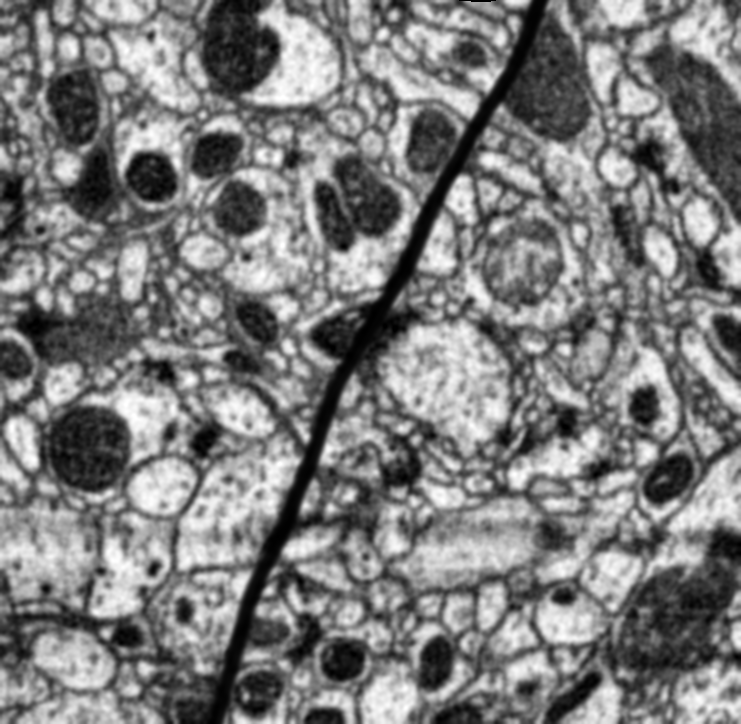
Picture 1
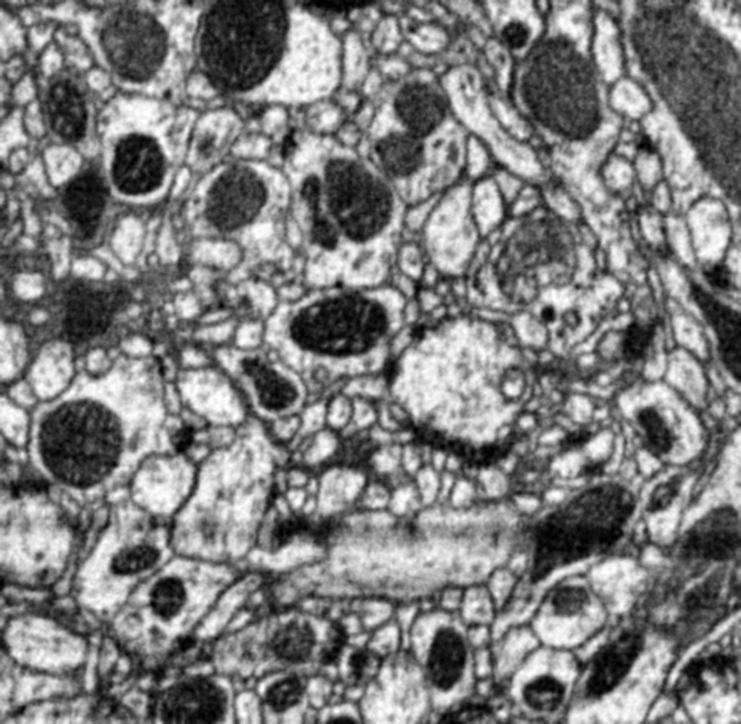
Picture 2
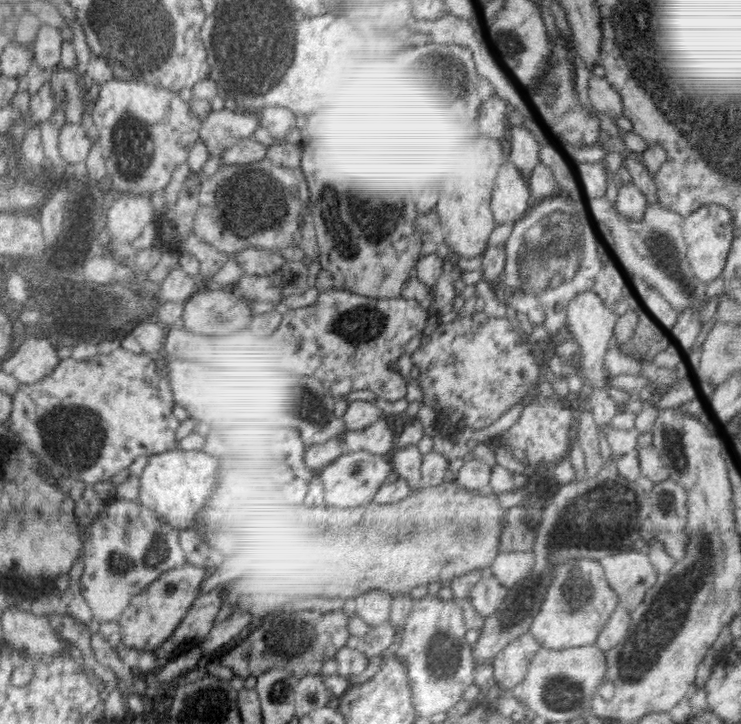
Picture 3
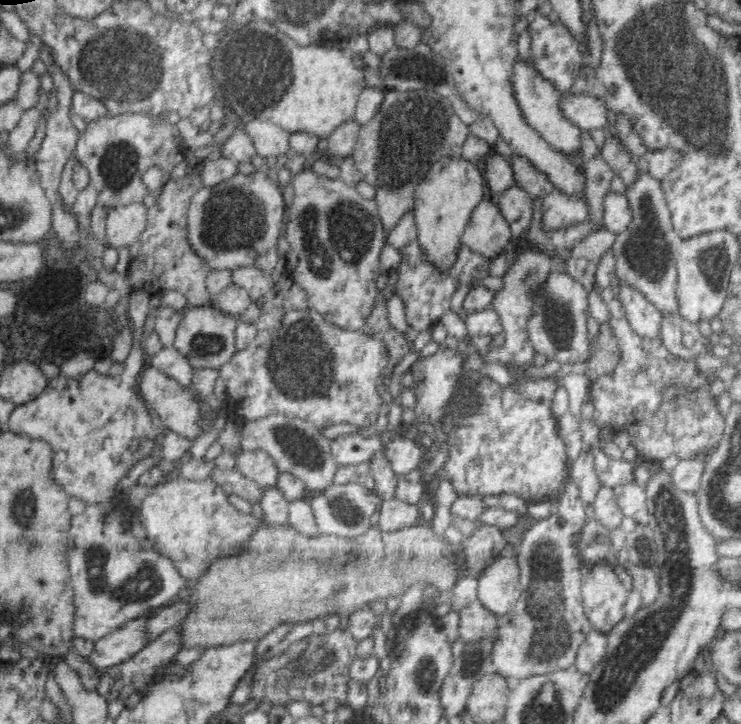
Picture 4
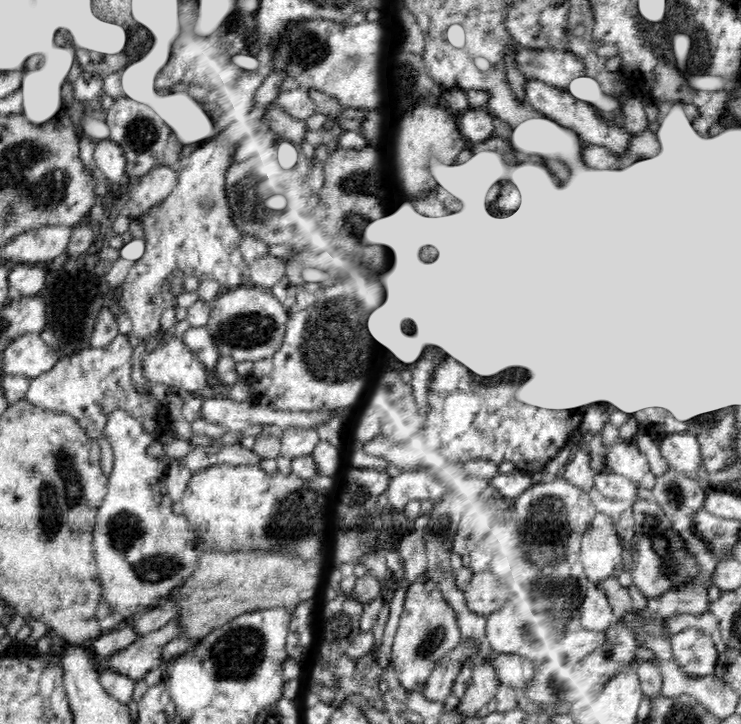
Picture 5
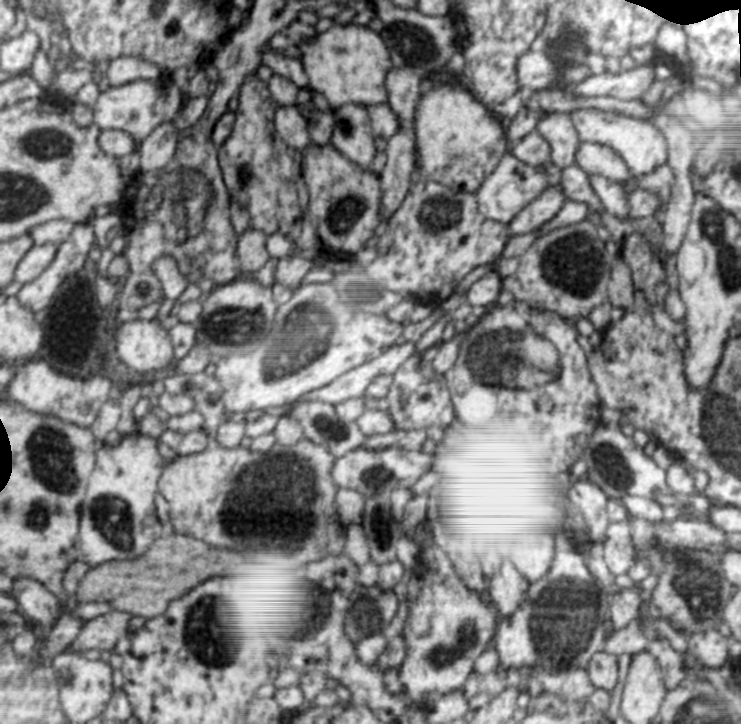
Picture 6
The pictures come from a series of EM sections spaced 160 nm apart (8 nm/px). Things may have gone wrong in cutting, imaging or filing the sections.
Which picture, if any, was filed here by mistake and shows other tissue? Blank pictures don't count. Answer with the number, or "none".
none

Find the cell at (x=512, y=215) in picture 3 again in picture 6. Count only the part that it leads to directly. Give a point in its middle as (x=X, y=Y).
(x=506, y=193)

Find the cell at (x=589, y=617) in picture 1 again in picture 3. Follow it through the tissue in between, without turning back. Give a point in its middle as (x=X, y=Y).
(x=576, y=607)

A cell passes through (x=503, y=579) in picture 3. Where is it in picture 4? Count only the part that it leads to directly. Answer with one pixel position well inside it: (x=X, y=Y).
(x=498, y=589)

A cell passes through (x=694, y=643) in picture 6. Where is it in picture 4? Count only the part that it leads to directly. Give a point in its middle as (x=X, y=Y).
(x=699, y=703)

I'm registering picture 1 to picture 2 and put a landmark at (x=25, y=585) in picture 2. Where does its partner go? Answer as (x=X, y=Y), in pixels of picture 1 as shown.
(x=37, y=590)

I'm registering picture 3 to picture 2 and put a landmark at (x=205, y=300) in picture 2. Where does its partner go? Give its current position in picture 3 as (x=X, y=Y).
(x=214, y=306)

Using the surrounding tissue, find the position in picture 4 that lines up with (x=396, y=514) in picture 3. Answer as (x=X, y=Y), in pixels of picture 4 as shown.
(x=380, y=546)

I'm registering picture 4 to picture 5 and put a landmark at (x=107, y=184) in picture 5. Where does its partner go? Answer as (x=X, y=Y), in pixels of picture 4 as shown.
(x=85, y=204)

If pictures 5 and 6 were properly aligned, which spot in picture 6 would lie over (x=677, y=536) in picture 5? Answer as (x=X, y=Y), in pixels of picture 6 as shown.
(x=692, y=550)

